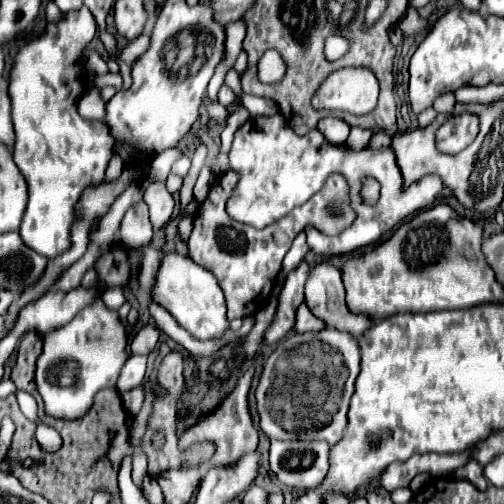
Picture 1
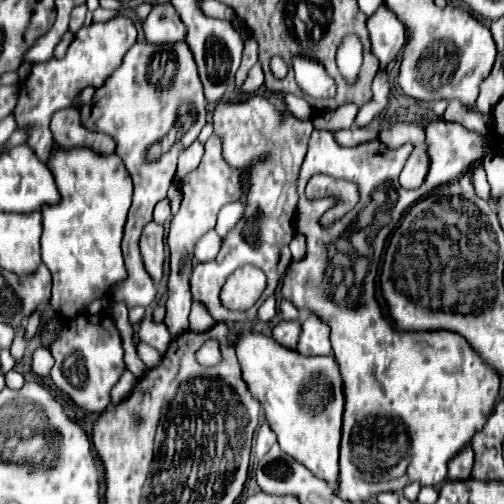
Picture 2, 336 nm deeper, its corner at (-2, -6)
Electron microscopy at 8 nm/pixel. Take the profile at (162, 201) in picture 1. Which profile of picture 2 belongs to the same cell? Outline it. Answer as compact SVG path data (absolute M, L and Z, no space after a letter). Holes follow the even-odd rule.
M164 198L154 206L154 222L164 224L170 218L170 200Z

